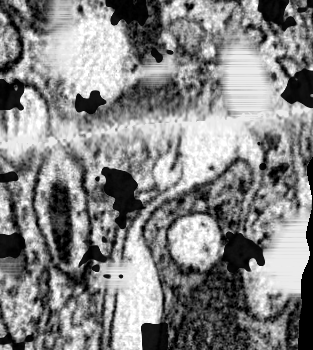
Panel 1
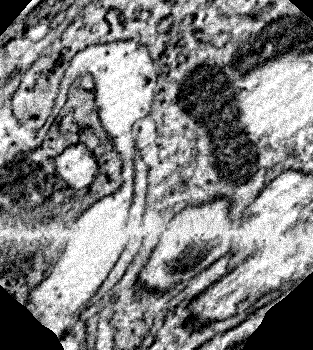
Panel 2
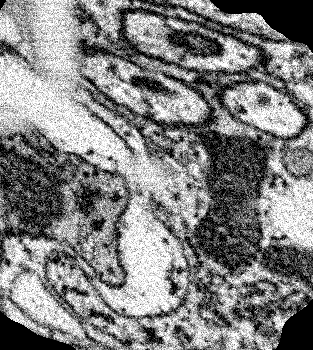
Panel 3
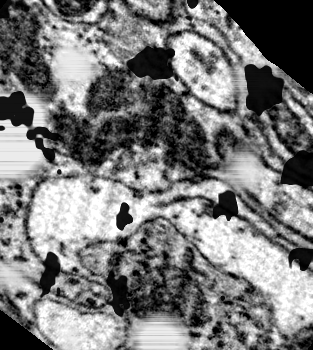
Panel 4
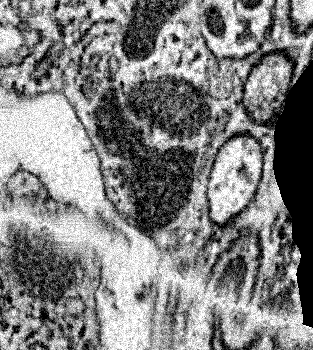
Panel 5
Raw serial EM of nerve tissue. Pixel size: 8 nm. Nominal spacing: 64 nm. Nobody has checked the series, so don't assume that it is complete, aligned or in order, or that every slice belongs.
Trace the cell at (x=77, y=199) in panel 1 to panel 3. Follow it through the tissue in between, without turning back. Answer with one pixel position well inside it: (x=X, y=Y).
(x=156, y=95)

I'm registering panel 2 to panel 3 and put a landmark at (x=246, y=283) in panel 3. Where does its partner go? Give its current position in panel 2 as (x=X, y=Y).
(x=206, y=47)

